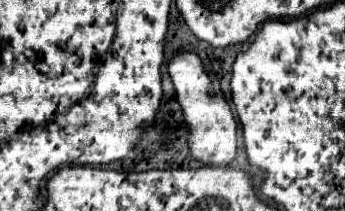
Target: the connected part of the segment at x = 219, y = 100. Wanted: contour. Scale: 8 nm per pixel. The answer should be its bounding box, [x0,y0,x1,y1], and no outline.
[169,54,237,166]

